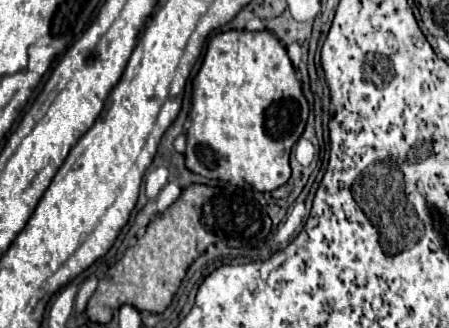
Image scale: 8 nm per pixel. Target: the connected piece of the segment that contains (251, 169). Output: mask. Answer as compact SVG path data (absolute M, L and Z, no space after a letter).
M229 30L217 34L203 58L203 66L193 80L193 108L189 112L191 128L187 130L185 164L191 172L205 178L225 180L231 184L251 184L259 192L271 192L291 178L289 156L293 144L301 138L307 118L309 102L303 94L295 66L287 48L269 30L247 32Z

